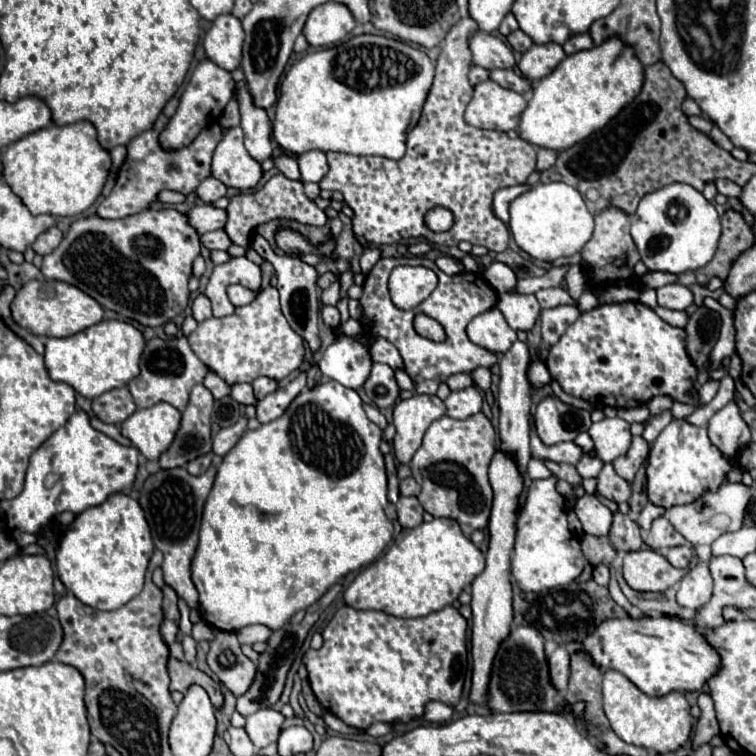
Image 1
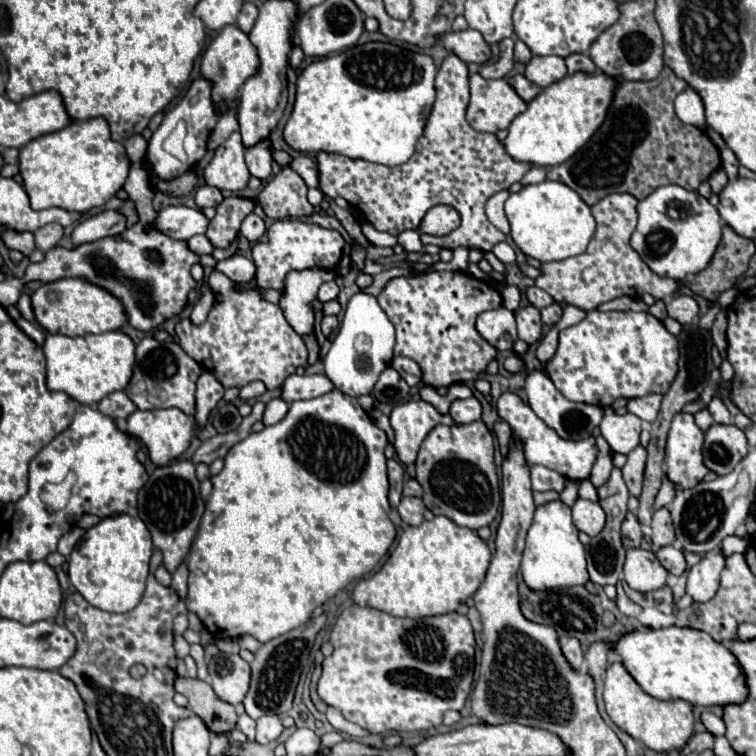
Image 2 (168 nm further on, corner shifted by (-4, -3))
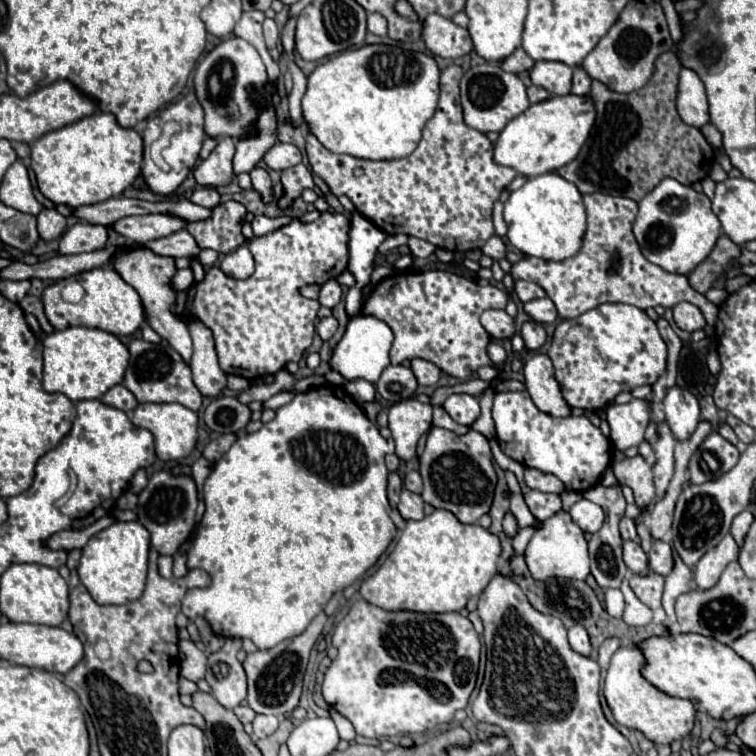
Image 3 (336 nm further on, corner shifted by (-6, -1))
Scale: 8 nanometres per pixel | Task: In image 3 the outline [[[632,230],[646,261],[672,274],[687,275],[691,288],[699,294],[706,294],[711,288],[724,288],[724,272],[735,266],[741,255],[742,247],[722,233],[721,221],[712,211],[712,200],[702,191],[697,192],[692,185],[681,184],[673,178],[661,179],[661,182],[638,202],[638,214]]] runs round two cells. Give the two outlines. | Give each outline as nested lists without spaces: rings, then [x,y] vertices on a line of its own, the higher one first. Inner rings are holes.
[[[673,178],[661,179],[638,202],[632,230],[646,261],[672,274],[682,275],[688,275],[703,262],[722,235],[721,221],[712,211],[712,200],[692,185],[681,184]]]
[[[722,233],[709,256],[687,275],[691,288],[699,294],[706,294],[711,288],[724,288],[726,283],[724,272],[727,268],[735,266],[741,250],[742,247]]]

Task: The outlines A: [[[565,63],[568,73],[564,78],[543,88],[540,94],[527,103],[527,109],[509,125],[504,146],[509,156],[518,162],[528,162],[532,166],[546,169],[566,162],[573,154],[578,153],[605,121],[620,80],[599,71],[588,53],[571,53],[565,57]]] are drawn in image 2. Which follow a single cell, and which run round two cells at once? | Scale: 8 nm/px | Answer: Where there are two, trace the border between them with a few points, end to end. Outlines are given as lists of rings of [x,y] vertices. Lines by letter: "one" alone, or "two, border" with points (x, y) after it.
A: two, border (598, 72), (574, 71), (568, 73)

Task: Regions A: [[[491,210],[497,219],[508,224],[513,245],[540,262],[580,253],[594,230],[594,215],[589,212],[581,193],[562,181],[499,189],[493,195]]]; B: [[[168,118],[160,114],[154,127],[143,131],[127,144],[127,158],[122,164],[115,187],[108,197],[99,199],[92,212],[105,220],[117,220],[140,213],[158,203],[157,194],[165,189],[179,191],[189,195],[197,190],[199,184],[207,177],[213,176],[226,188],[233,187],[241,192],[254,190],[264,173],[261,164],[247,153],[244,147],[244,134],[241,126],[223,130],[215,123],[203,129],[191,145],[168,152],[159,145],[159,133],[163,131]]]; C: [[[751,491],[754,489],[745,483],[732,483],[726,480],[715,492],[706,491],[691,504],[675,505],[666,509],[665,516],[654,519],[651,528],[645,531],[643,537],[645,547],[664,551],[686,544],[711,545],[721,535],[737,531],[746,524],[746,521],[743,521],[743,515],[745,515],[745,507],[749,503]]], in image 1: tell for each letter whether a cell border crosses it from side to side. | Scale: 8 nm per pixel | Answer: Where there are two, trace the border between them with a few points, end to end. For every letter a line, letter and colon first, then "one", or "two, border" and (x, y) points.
A: two, border (531, 188), (519, 194), (508, 205), (508, 223)
B: two, border (224, 130), (211, 155), (210, 175)
C: two, border (665, 516), (676, 530), (688, 543)

